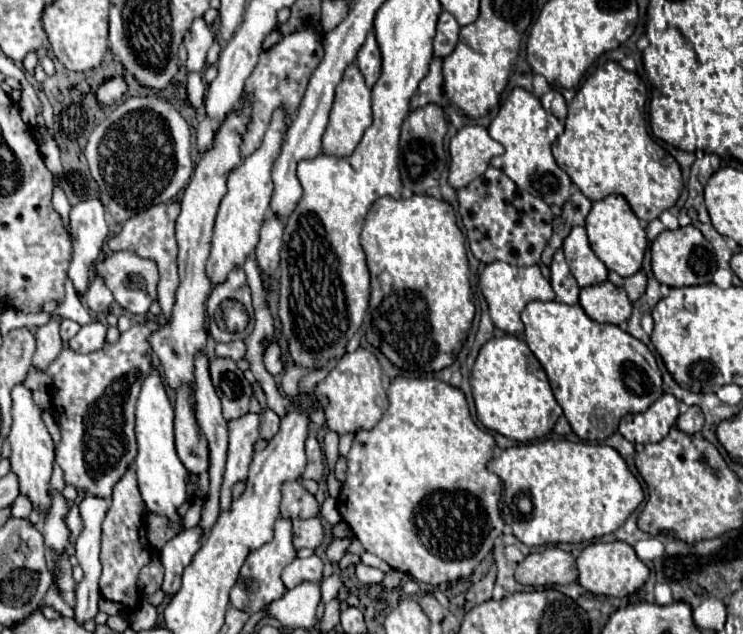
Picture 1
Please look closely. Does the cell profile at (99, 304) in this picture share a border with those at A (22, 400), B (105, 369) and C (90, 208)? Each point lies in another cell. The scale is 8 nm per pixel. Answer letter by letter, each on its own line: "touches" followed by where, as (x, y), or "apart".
A: apart
B: apart
C: touches (88, 285)

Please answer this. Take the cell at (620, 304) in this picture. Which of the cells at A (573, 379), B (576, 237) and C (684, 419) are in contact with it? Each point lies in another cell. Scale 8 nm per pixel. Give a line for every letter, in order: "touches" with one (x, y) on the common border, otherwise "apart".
A: touches (597, 320)
B: touches (595, 284)
C: apart

